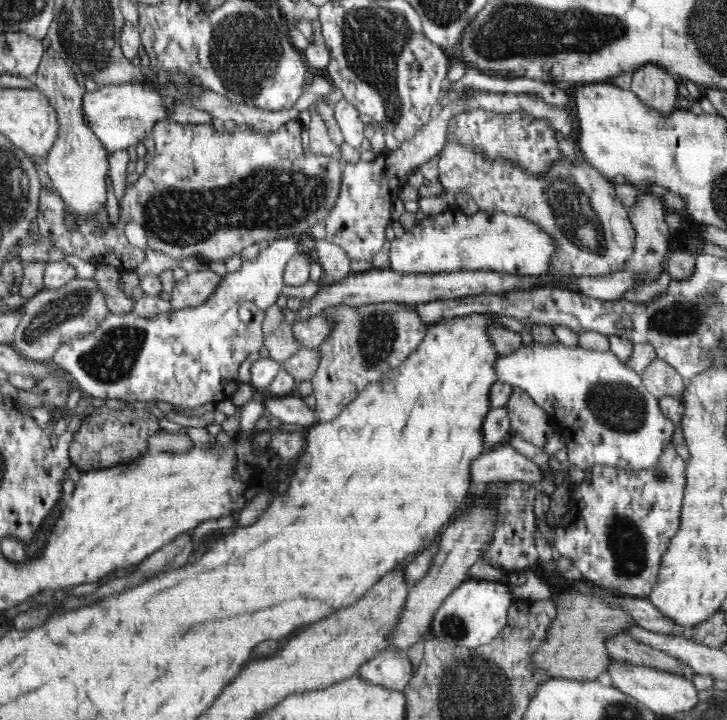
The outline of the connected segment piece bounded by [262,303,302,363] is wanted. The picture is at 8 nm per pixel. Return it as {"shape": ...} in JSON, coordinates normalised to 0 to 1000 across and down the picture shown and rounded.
{"shape":[[[380,421],[363,436],[360,463],[369,494],[384,504],[393,503],[415,482],[407,474],[400,451],[389,444],[385,426]]]}

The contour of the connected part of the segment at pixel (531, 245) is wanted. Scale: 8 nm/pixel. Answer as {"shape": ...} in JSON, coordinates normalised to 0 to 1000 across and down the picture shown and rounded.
{"shape":[[[629,289],[615,296],[605,296],[598,303],[576,307],[564,319],[557,321],[550,331],[534,338],[532,346],[535,347],[536,374],[553,381],[680,376],[719,385],[739,385],[755,379],[754,372],[757,372],[758,358],[766,342],[751,321],[718,300],[663,292],[659,297],[645,301]]]}

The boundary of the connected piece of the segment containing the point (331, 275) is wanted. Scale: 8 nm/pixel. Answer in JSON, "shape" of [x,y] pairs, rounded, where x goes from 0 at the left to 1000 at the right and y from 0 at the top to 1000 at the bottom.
{"shape":[[[451,332],[433,333],[432,360],[443,371],[447,393],[440,401],[447,401],[457,393],[477,388],[487,378],[481,374],[483,361],[468,342],[454,338]]]}

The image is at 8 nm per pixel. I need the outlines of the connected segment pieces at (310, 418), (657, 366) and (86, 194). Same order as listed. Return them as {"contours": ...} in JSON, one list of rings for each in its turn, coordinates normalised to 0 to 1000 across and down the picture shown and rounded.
{"contours":[[[[377,551],[363,554],[369,572],[392,589],[413,589],[421,594],[439,586],[433,571],[425,568],[418,557],[409,551]]],[[[904,497],[882,517],[882,526],[889,542],[902,553],[930,551],[942,538],[942,528],[926,508]]],[[[67,65],[58,78],[47,106],[50,122],[58,128],[78,156],[81,182],[59,233],[70,247],[73,261],[83,268],[98,294],[110,301],[142,301],[146,292],[146,247],[151,232],[149,213],[135,190],[124,181],[113,156],[120,129],[105,113],[105,103]]]]}

